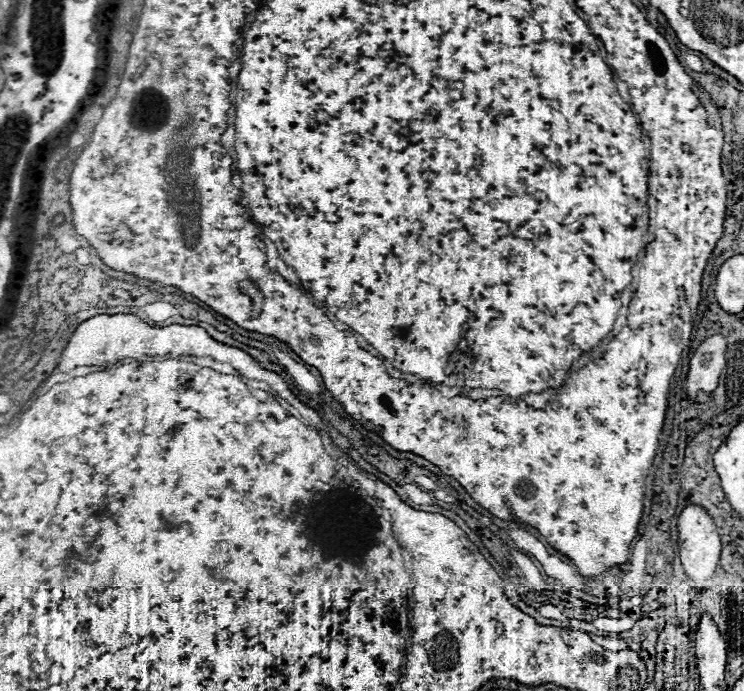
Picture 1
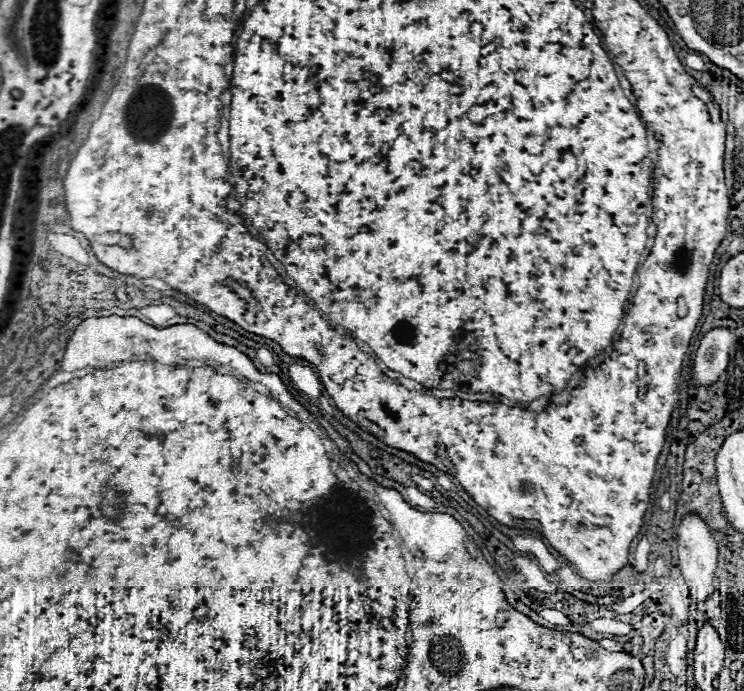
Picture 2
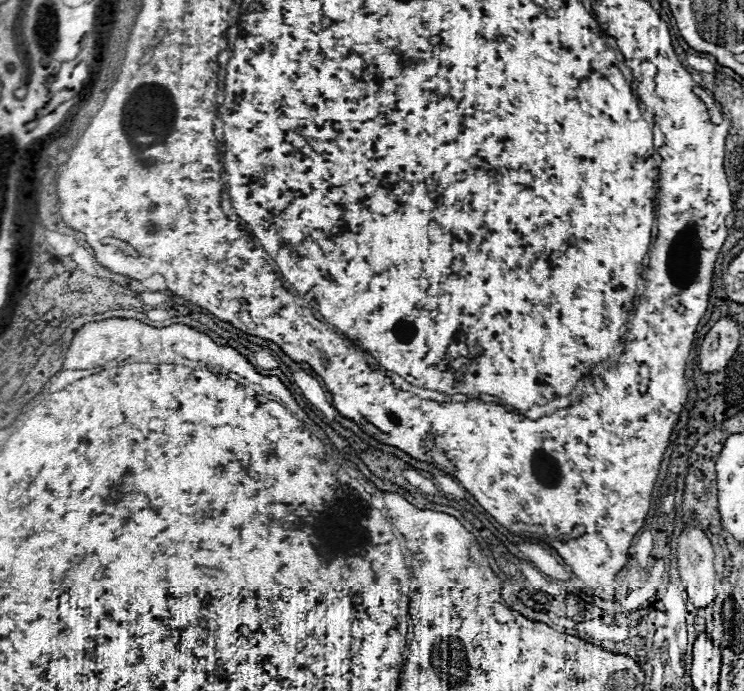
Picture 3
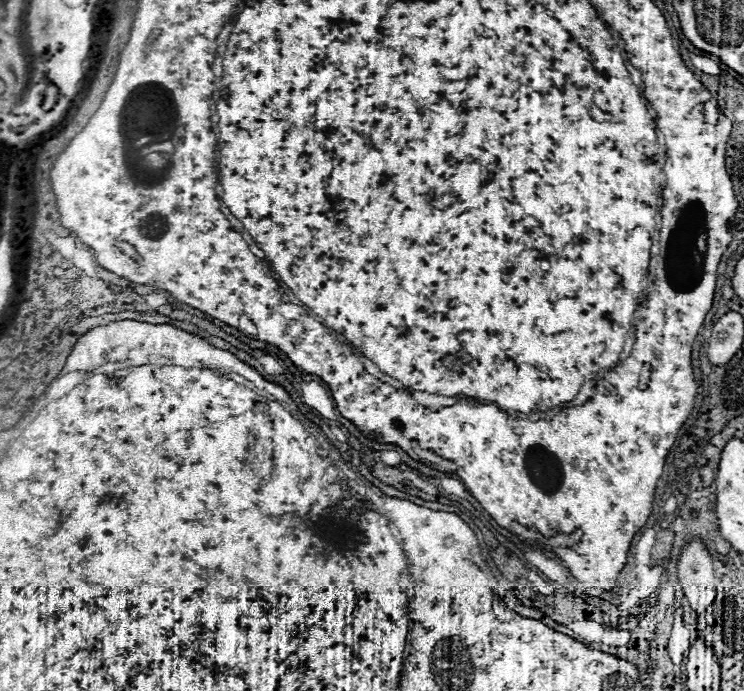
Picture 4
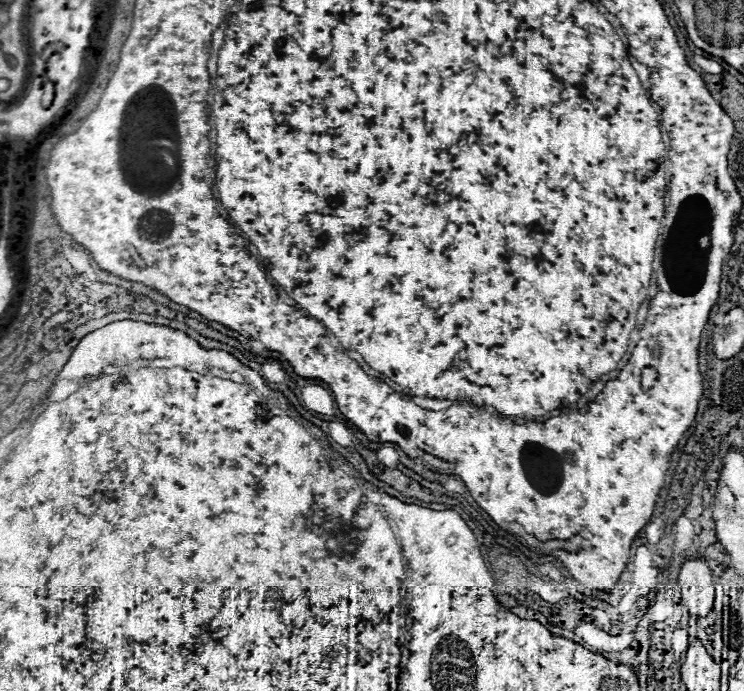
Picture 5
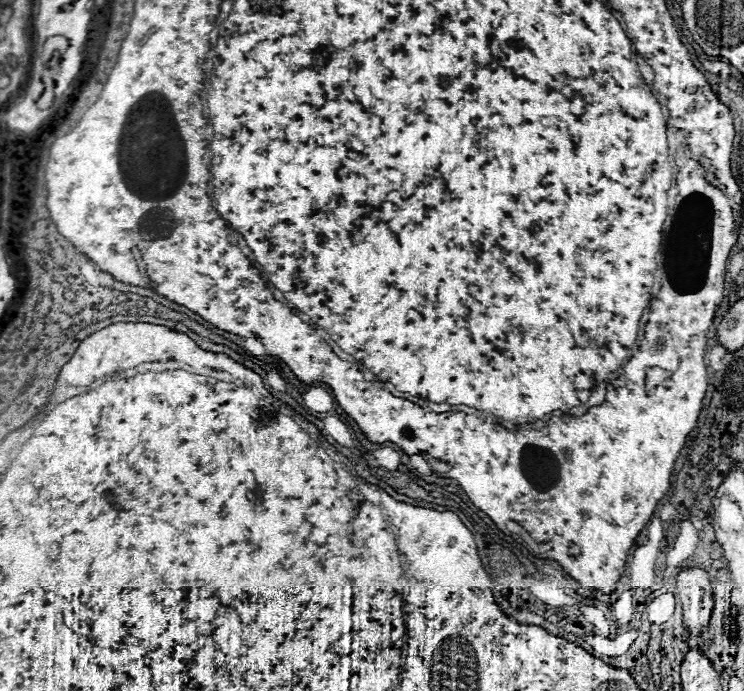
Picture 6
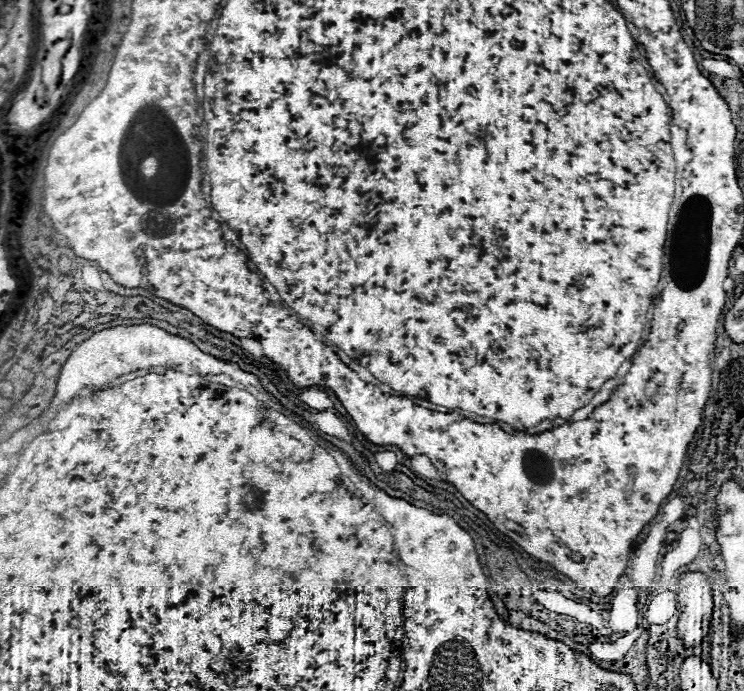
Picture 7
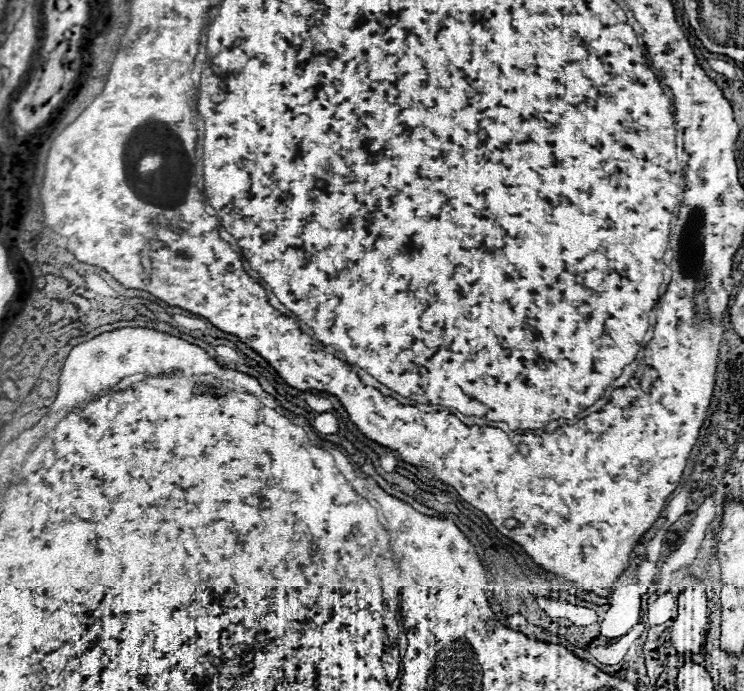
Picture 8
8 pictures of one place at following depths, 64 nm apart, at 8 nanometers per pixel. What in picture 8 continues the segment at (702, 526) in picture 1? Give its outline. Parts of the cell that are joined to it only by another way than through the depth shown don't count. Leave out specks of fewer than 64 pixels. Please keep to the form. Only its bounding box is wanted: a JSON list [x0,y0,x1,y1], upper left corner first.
[672,580,708,654]

